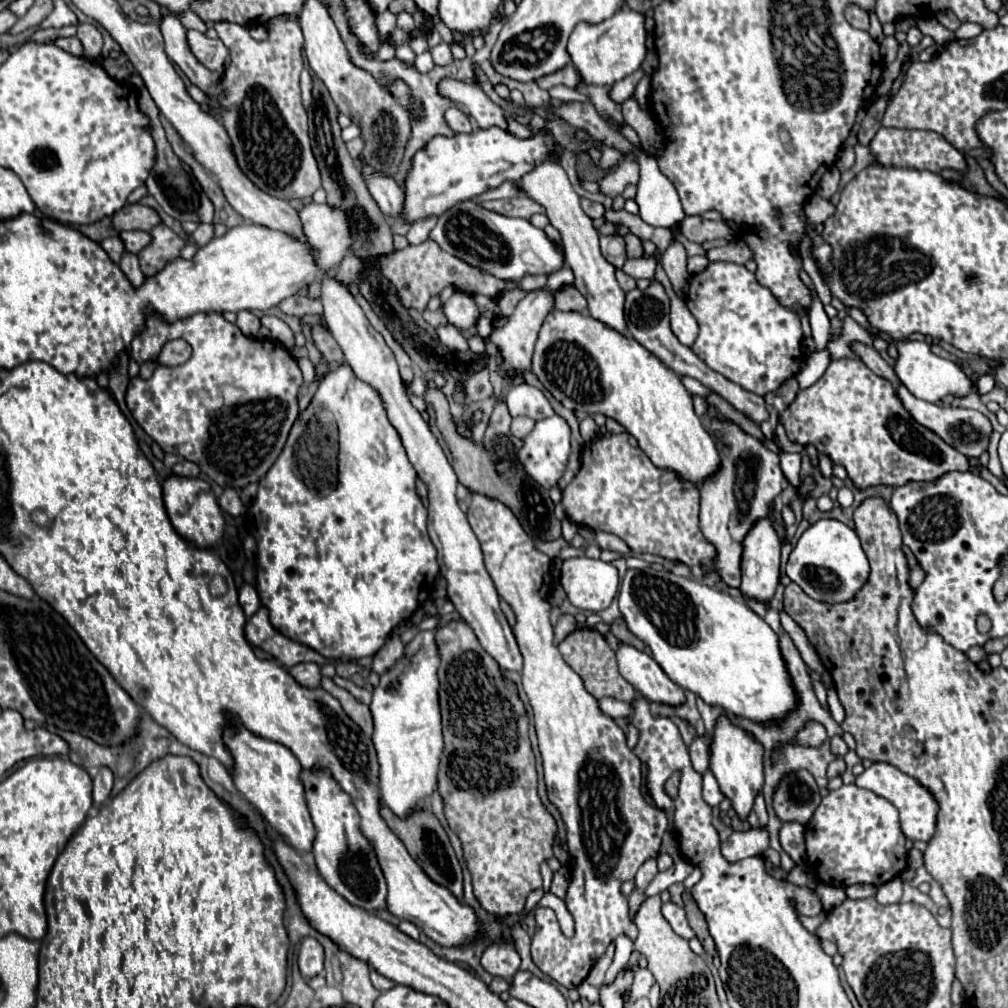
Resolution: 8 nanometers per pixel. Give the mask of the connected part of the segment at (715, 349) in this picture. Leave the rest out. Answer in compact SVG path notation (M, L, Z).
M714 261L690 279L686 305L698 319L700 333L692 351L716 373L736 385L766 395L800 371L802 327L798 313L780 305L768 287L762 287L744 265Z

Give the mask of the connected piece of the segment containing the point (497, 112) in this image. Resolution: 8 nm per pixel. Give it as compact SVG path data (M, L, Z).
M442 79L440 81L440 93L444 97L450 97L456 103L466 105L466 113L476 119L478 127L486 129L492 125L498 125L506 129L506 119L502 107L498 107L494 101L488 99L488 95L480 87L472 87L462 81L454 79Z

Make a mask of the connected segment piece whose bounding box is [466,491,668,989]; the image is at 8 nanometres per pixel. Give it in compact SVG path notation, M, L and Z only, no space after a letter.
M470 491L470 507L466 515L472 531L480 539L484 565L496 585L496 591L512 607L516 615L516 625L512 629L520 653L524 657L522 685L534 709L534 725L540 741L540 753L544 759L544 781L548 787L550 801L558 807L566 823L568 851L574 859L566 907L576 921L576 935L572 939L564 937L556 921L556 915L550 913L550 909L546 907L538 907L536 909L538 931L532 937L532 959L540 967L540 971L550 975L556 983L572 989L586 979L586 969L592 969L592 965L604 955L612 939L616 939L618 935L634 937L634 921L628 917L628 901L626 897L622 897L620 885L628 879L634 879L638 867L646 859L658 857L662 835L668 829L668 817L662 809L656 809L644 801L640 789L642 765L640 759L630 751L624 731L614 723L612 717L600 711L598 699L584 689L584 681L580 679L580 675L564 663L558 647L554 645L554 633L550 625L552 605L548 603L548 591L552 587L550 557L546 557L534 547L534 541L528 537L528 533L524 533L512 509L500 505L500 501L492 501L492 497L484 497L480 493Z

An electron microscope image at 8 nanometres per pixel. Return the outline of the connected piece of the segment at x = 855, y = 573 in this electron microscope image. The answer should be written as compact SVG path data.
M828 517L818 519L802 533L786 563L786 575L796 585L800 585L806 595L826 603L850 601L856 591L866 583L868 573L868 559L860 547L860 539L854 529Z

